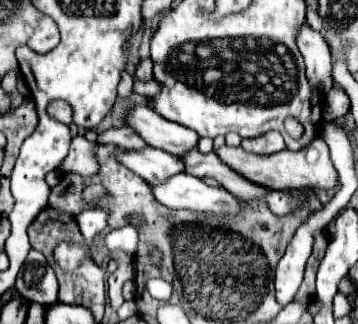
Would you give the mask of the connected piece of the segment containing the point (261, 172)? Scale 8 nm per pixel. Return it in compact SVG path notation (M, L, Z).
M315 137L307 147L299 149L299 151L283 149L273 155L255 155L255 153L243 151L243 147L223 145L223 147L215 149L215 155L219 155L219 159L223 159L223 163L227 163L235 173L243 175L245 179L251 179L251 183L259 183L261 187L269 187L269 189L311 187L311 189L327 189L329 191L329 189L337 187L337 181L339 181L337 171L329 157L329 147L327 147L327 143L323 143L321 137Z

